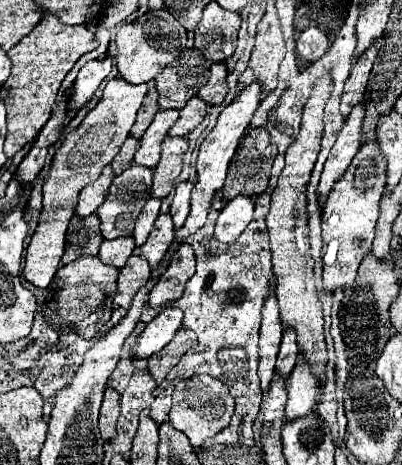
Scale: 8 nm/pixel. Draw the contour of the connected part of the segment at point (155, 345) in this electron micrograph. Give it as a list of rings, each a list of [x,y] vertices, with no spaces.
[[[167,308],[159,316],[155,316],[131,346],[131,356],[145,360],[157,354],[163,346],[167,346],[173,340],[175,332],[181,328],[181,318],[181,310],[177,308]]]

